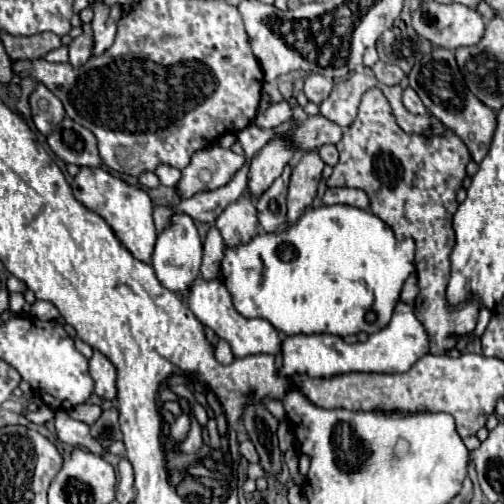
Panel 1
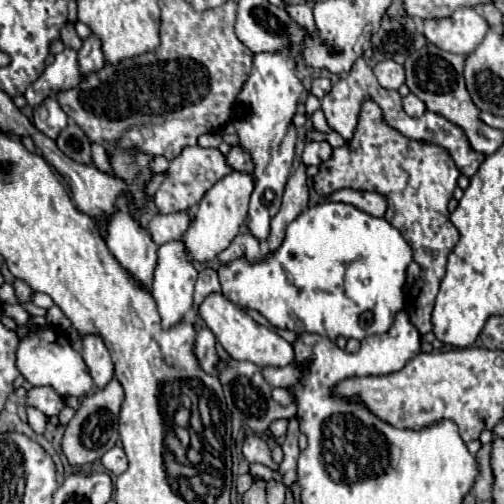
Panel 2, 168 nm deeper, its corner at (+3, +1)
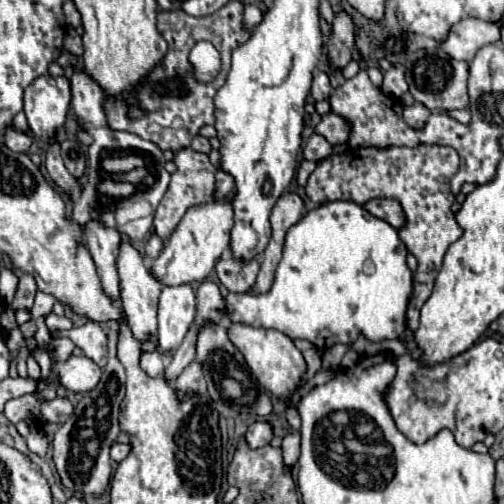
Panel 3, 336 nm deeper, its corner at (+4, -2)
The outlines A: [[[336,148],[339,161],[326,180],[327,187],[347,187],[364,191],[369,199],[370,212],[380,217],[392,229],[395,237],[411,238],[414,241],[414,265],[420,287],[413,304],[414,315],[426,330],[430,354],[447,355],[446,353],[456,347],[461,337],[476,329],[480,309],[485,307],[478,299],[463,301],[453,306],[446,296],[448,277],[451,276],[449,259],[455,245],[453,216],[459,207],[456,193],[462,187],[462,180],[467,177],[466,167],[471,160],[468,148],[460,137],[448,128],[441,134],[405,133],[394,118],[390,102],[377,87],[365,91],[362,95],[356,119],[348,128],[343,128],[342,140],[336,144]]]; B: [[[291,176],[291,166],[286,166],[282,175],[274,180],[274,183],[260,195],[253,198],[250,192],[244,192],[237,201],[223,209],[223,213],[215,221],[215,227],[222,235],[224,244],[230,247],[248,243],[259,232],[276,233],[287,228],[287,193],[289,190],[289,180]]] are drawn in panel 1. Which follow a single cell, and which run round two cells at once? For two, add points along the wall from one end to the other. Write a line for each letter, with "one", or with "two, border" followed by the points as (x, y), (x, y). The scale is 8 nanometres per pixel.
A: one
B: two, border (254, 199), (258, 226), (262, 230)

